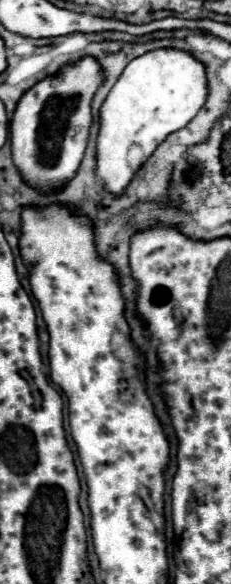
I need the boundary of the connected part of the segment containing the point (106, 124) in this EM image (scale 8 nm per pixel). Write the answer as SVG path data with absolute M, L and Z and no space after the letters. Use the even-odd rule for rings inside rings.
M157 48L127 64L111 88L99 114L97 176L111 194L121 194L141 164L171 134L185 128L207 100L209 84L205 64L191 52Z

